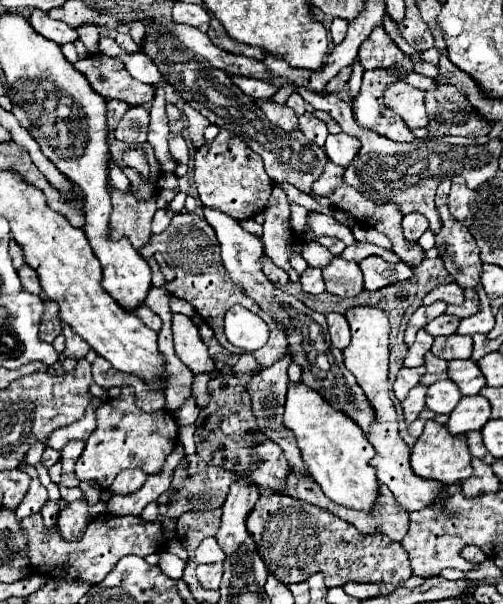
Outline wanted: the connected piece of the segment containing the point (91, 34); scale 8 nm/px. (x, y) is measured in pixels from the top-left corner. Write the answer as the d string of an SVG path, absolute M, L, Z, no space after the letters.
M80 25L76 27L78 31L78 39L86 45L88 53L98 53L98 39L100 39L100 33L98 33L98 27L96 25Z

